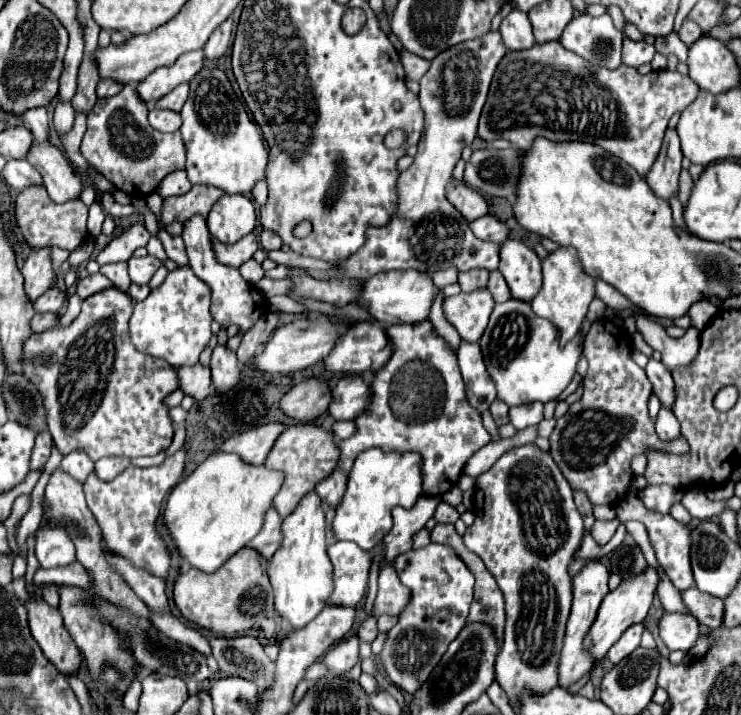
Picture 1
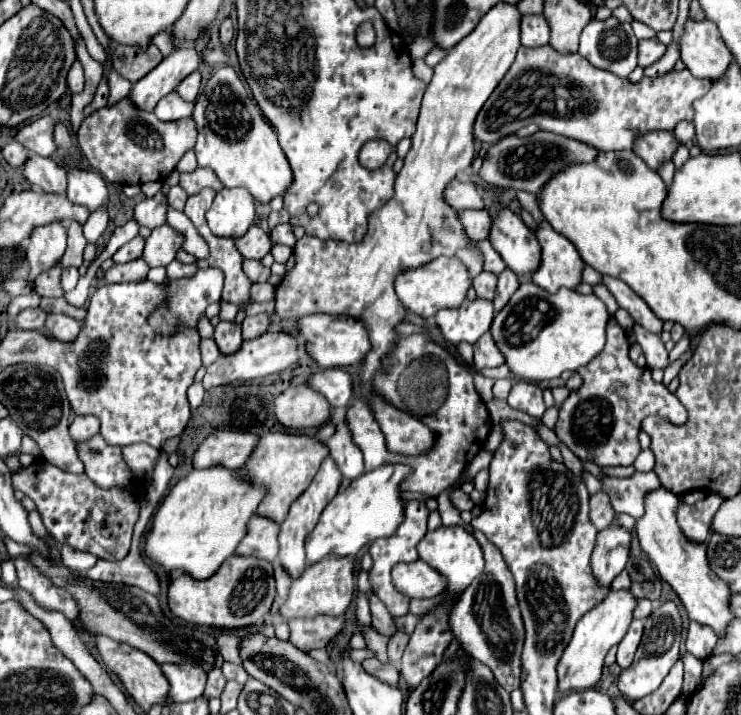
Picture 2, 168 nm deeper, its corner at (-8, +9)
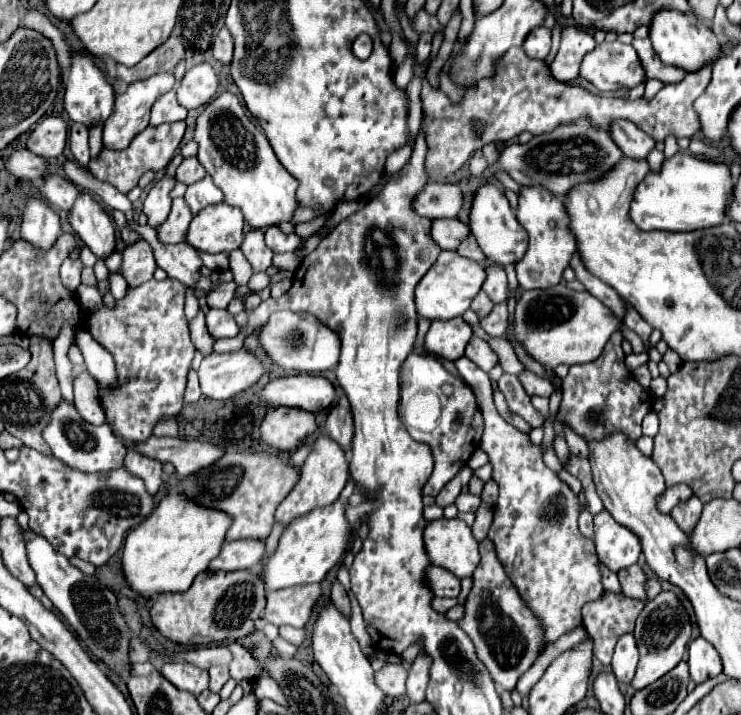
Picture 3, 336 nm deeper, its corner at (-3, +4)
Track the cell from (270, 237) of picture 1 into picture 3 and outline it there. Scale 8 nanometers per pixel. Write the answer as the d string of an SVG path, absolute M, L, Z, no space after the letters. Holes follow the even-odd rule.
M271 226L265 230L265 244L273 252L293 252L299 246L301 238L297 234L285 234L281 228Z

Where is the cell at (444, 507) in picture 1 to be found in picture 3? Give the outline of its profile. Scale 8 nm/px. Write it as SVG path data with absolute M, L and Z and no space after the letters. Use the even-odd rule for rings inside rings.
M469 492L467 494L459 494L455 504L457 504L457 508L461 512L475 512L479 508L479 504L481 504L481 496L473 496Z

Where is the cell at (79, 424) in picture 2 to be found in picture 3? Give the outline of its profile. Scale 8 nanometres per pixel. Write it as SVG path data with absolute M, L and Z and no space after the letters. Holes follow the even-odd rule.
M79 372L73 378L73 388L75 388L75 406L81 412L81 416L91 422L91 424L105 424L105 412L103 406L99 404L99 392L101 386L89 372Z

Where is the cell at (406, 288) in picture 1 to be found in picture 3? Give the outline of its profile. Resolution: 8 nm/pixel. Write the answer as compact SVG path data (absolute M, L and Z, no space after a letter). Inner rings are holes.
M443 250L437 262L429 268L429 272L415 288L415 304L419 316L425 316L429 320L449 320L455 316L463 316L469 310L471 300L479 294L485 278L485 268L479 262L459 256L457 250Z

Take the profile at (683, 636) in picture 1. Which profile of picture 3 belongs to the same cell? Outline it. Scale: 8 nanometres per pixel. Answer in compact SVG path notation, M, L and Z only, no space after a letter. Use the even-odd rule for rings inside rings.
M703 638L691 640L689 644L689 670L691 670L691 680L695 684L703 684L709 678L715 678L723 672L723 664L721 664L721 656L719 652L713 648L713 644L709 644Z

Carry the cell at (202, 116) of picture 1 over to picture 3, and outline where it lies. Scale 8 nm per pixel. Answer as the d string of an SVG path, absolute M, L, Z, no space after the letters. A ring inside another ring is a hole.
M223 92L205 106L197 118L195 142L199 144L199 162L223 190L225 202L241 208L251 228L261 230L293 220L295 210L301 206L295 196L299 182L281 166L269 140L257 128L257 122L247 116L245 106L235 94Z

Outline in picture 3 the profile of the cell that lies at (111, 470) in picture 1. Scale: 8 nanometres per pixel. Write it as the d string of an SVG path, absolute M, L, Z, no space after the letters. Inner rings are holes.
M127 452L125 466L131 474L139 476L145 482L145 488L149 494L157 494L157 490L161 486L161 474L163 474L159 460L151 460L137 452Z

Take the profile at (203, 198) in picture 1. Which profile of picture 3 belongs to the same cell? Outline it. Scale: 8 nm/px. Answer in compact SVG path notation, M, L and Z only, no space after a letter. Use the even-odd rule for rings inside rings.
M191 156L191 158L185 158L181 162L181 166L177 168L177 180L183 182L183 184L193 184L197 180L201 180L205 176L205 168L199 164L197 156Z

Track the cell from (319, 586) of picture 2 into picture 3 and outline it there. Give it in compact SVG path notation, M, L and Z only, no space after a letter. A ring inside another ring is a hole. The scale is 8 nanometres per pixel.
M319 584L285 588L279 592L267 592L267 606L263 618L275 626L305 628L311 616L311 608L321 596Z

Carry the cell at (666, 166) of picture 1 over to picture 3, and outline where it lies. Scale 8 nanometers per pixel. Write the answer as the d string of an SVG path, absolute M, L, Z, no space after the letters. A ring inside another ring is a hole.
M615 120L615 124L611 124L611 136L627 158L647 158L647 154L655 148L655 140L651 140L651 136L647 136L631 120Z

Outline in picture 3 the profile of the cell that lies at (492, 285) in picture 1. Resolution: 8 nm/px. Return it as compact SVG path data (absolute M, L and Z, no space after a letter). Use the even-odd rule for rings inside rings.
M505 302L495 306L493 312L481 320L481 328L493 338L499 338L507 332L507 306L505 306Z

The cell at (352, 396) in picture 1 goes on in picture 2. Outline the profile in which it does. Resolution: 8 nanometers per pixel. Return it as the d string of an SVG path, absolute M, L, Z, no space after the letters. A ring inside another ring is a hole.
M326 369L316 373L308 383L314 391L322 393L332 407L348 407L354 395L350 373L344 369Z

